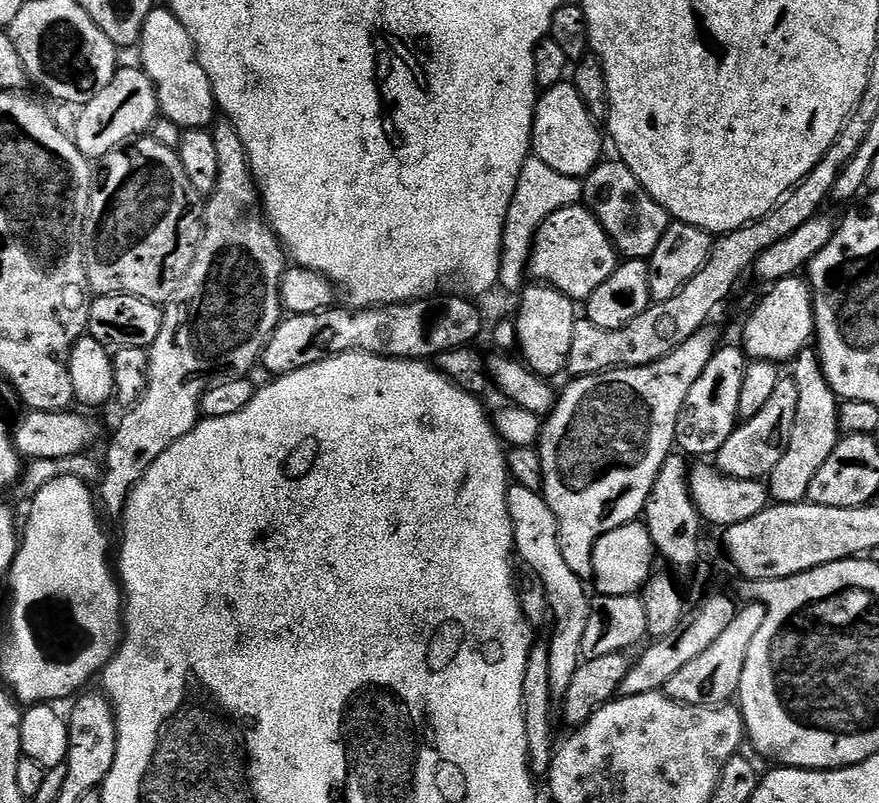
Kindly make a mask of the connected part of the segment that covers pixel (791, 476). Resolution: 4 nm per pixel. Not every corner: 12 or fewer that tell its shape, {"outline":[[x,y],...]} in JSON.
{"outline":[[819,356],[790,378],[798,414],[766,480],[778,504],[807,501],[814,474],[842,435],[840,404]]}

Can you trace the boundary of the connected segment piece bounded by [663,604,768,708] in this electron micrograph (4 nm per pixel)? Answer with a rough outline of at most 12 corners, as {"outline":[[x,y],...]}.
{"outline":[[741,607],[663,691],[689,708],[737,695],[767,607]]}

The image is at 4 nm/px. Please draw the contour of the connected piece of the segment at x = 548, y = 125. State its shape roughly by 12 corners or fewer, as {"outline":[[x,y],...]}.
{"outline":[[575,83],[543,89],[532,152],[587,178],[605,155]]}

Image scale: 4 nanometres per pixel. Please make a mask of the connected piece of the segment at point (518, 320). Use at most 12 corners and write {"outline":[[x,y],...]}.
{"outline":[[525,287],[519,355],[538,376],[565,371],[578,319],[569,296]]}

